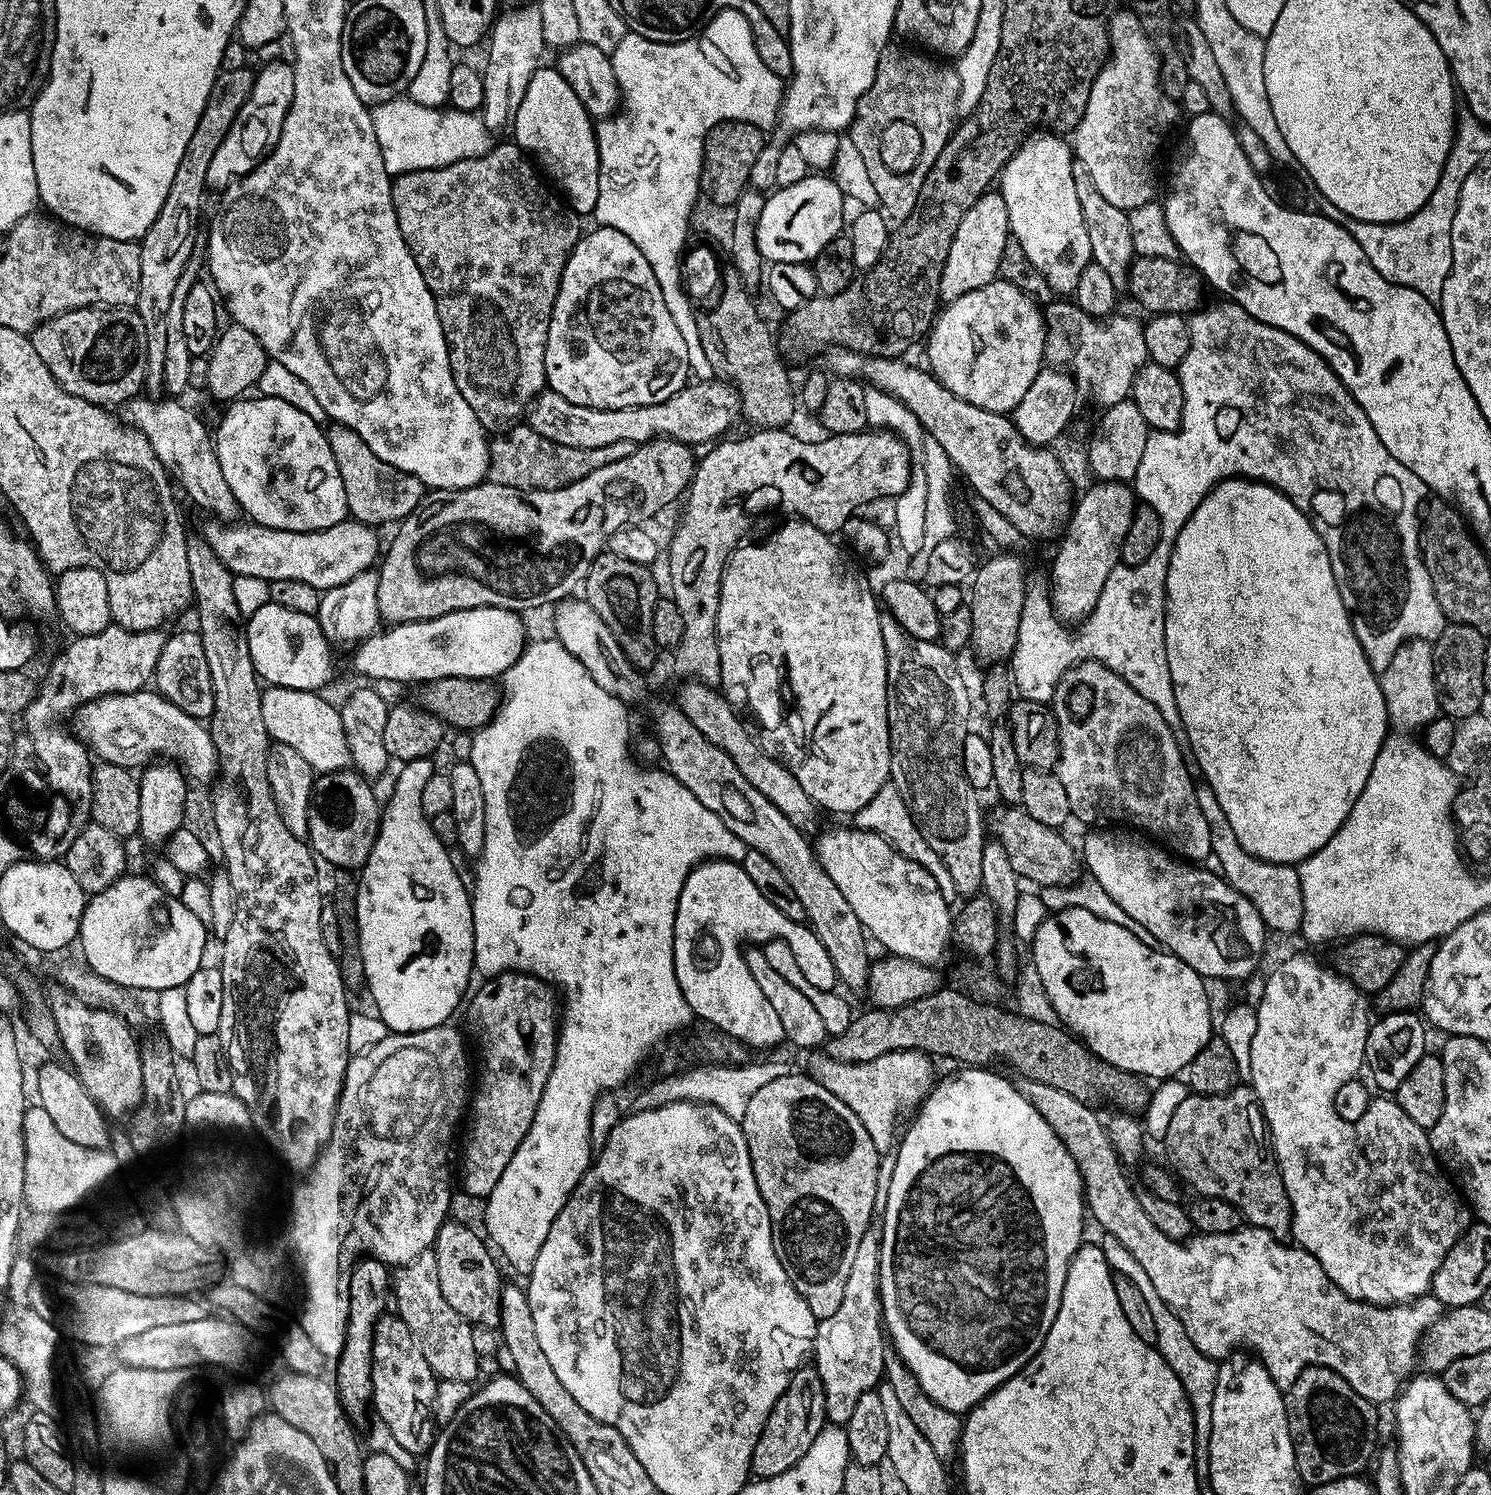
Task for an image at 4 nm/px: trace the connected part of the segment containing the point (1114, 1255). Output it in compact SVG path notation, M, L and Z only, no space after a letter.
M1107 1234L1101 1235L1101 1237L1099 1237L1098 1243L1100 1249L1106 1254L1108 1265L1112 1268L1113 1273L1122 1275L1140 1285L1142 1295L1146 1298L1147 1305L1150 1306L1151 1317L1154 1318L1157 1330L1157 1340L1154 1346L1160 1351L1162 1358L1170 1366L1170 1370L1174 1370L1174 1374L1178 1374L1178 1382L1182 1382L1182 1390L1186 1390L1186 1398L1190 1402L1190 1406L1194 1410L1212 1409L1214 1386L1218 1382L1217 1361L1202 1354L1202 1350L1198 1350L1198 1346L1194 1346L1194 1342L1190 1342L1190 1334L1186 1334L1186 1326L1168 1309L1166 1302L1162 1302L1162 1298L1154 1290L1154 1286L1146 1278L1146 1270L1142 1270L1142 1266L1138 1266L1138 1258L1134 1258L1134 1254L1130 1254L1130 1250L1126 1250L1126 1246L1122 1246L1122 1242L1118 1242L1118 1238Z

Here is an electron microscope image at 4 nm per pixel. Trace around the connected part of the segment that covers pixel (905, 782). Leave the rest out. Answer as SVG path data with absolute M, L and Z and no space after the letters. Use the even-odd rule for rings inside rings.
M887 610L880 613L880 625L882 626L882 638L886 646L886 658L888 659L888 729L890 730L890 746L892 747L892 761L890 762L891 783L896 785L896 789L902 794L902 798L908 801L908 812L912 815L913 822L916 823L916 829L922 834L922 838L938 854L938 858L946 866L950 874L950 882L954 882L954 893L957 897L971 898L981 891L982 884L982 854L983 846L986 841L984 828L986 832L986 820L980 813L980 800L976 789L970 786L970 782L964 773L964 763L962 762L962 750L964 749L964 740L970 731L968 725L968 715L972 712L972 700L968 697L968 688L964 685L964 676L956 669L957 657L949 652L943 644L935 640L923 640L914 638L891 616Z

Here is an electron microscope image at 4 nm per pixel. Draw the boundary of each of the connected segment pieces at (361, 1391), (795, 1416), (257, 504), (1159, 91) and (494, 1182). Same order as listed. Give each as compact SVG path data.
M361 1259L352 1270L350 1288L352 1301L348 1315L348 1338L344 1343L344 1351L335 1361L334 1383L336 1391L340 1393L340 1401L344 1403L344 1411L349 1417L357 1418L364 1412L364 1400L368 1402L372 1399L372 1342L376 1337L377 1323L386 1312L384 1303L390 1300L389 1265L383 1264L381 1260Z
M802 1366L790 1378L782 1398L774 1402L774 1410L770 1410L762 1426L762 1434L758 1434L758 1442L752 1455L751 1475L768 1479L790 1470L813 1445L814 1438L823 1430L827 1419L826 1394L822 1390L822 1378L816 1373L815 1367Z
M261 394L254 395L253 400L239 398L231 401L224 412L224 417L220 420L220 425L214 428L214 443L218 462L222 466L222 475L226 478L226 483L230 485L230 490L234 490L234 498L240 503L243 515L249 521L261 524L267 528L277 528L278 530L290 530L291 532L313 532L334 526L342 522L348 516L346 506L346 490L342 490L342 474L338 474L338 462L334 462L334 454L330 450L325 429L309 415L304 414L298 407L292 406L289 402L284 402L281 398L268 397Z
M1135 11L1111 13L1108 21L1108 63L1094 78L1082 122L1074 133L1074 156L1079 164L1086 166L1090 182L1098 186L1098 194L1114 206L1130 213L1136 207L1155 201L1156 195L1156 155L1164 144L1164 135L1179 122L1182 109L1175 100L1164 92L1160 78L1162 63L1152 40L1147 36L1144 22Z
M503 972L497 976L485 979L484 985L476 992L476 997L472 1000L472 1005L468 1008L468 1020L472 1023L472 1032L480 1036L480 1048L484 1051L484 1065L480 1068L480 1093L473 1095L470 1100L470 1116L472 1112L472 1125L468 1128L468 1141L464 1144L464 1188L472 1196L486 1198L498 1186L498 1178L506 1172L506 1166L510 1166L510 1158L514 1158L514 1150L522 1146L522 1138L530 1130L534 1122L534 1114L538 1114L538 1102L542 1102L542 1094L546 1090L546 1082L554 1070L556 1061L556 1041L562 1023L562 1008L558 1003L557 989L544 980L539 980L536 976L529 976L527 972Z

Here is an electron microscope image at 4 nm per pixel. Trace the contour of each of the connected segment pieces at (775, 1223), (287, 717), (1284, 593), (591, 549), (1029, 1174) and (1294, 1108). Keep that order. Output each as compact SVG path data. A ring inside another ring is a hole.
M789 1074L782 1078L768 1080L766 1086L762 1086L762 1090L758 1090L758 1094L754 1094L754 1098L750 1098L750 1103L746 1105L746 1114L738 1123L746 1138L746 1146L750 1150L750 1162L754 1170L754 1178L758 1182L758 1190L766 1202L766 1210L770 1214L772 1241L774 1250L782 1262L782 1270L786 1270L794 1290L798 1290L798 1294L802 1294L806 1306L810 1306L817 1321L830 1318L830 1314L834 1314L834 1310L838 1310L838 1305L842 1302L843 1286L846 1285L846 1278L850 1275L850 1266L853 1265L854 1258L857 1257L858 1246L861 1245L863 1235L874 1221L872 1211L875 1208L877 1211L878 1208L876 1192L880 1188L878 1186L878 1170L882 1154L874 1146L870 1134L866 1134L866 1126L862 1126L862 1122L858 1122L858 1114L854 1114L854 1110L850 1110L850 1106L846 1106L846 1102L842 1102L842 1098L830 1094L830 1090L826 1090L826 1086L818 1086L818 1082L814 1082L812 1077L807 1074L801 1074L801 1076Z
M265 687L262 692L262 722L266 722L266 730L273 741L285 744L298 750L306 762L310 762L313 773L342 772L352 764L350 745L346 738L346 730L342 728L339 707L320 697L319 691L290 690L289 688Z
M1243 478L1224 480L1206 494L1198 510L1194 510L1186 526L1182 526L1172 547L1170 566L1166 570L1164 637L1166 662L1170 666L1178 714L1182 714L1184 729L1190 738L1203 783L1214 790L1214 798L1218 798L1222 814L1226 814L1230 821L1230 830L1234 830L1238 842L1242 842L1242 850L1254 854L1259 860L1298 866L1322 850L1322 846L1334 838L1342 822L1346 822L1354 802L1358 802L1358 794L1362 794L1366 786L1366 778L1370 778L1374 758L1378 758L1378 750L1384 745L1390 725L1378 674L1370 666L1354 634L1342 594L1338 594L1338 582L1334 578L1334 566L1330 566L1330 554L1318 530L1314 530L1306 514L1294 506L1290 497L1260 480Z
M667 438L651 440L639 445L626 458L618 462L610 462L606 466L598 466L586 478L578 478L578 482L570 482L561 488L515 488L514 486L502 486L491 482L481 482L469 488L437 488L429 491L420 507L411 512L407 518L399 521L396 533L392 536L392 545L387 545L382 559L378 564L378 610L381 621L385 625L405 624L406 622L422 622L433 620L442 614L450 614L458 610L474 610L475 608L509 608L512 612L527 613L527 608L540 608L543 604L549 606L571 597L572 592L583 585L588 577L590 566L605 551L608 538L620 528L627 528L637 522L648 522L651 516L656 516L667 504L672 504L676 499L687 493L688 486L692 482L692 476L696 473L697 457L692 457L693 449L683 442Z
M964 1066L956 1071L960 1072L946 1077L945 1080L943 1077L936 1087L933 1088L932 1093L926 1097L924 1103L919 1105L918 1111L915 1113L915 1115L917 1114L916 1121L909 1126L908 1133L905 1136L903 1133L902 1139L895 1149L894 1155L896 1161L894 1162L894 1174L890 1178L890 1194L882 1202L884 1216L882 1216L883 1232L881 1234L879 1286L882 1322L886 1327L886 1336L890 1341L891 1347L902 1358L902 1362L906 1362L906 1366L914 1374L914 1378L918 1378L922 1390L926 1390L926 1394L930 1394L930 1398L934 1398L934 1402L938 1402L938 1406L942 1406L951 1412L967 1414L972 1411L972 1408L976 1404L981 1404L995 1388L1002 1386L1014 1374L1018 1374L1018 1370L1022 1370L1022 1366L1026 1366L1026 1362L1030 1362L1030 1358L1034 1358L1034 1354L1038 1354L1038 1350L1042 1346L1042 1342L1046 1338L1046 1334L1058 1314L1060 1300L1064 1297L1064 1283L1066 1282L1066 1274L1068 1273L1070 1262L1085 1239L1084 1216L1086 1220L1086 1197L1084 1195L1084 1178L1080 1175L1080 1168L1074 1162L1070 1150L1066 1150L1066 1146L1060 1141L1060 1136L1050 1126L1050 1122L1046 1122L1046 1118L1042 1118L1042 1114L1020 1093L1019 1087L1015 1083L1012 1085L1006 1077L992 1072L996 1070L989 1070L984 1066Z
M1292 956L1289 960L1284 960L1272 973L1268 976L1268 981L1264 984L1264 993L1260 996L1260 1004L1256 1008L1256 1017L1258 1018L1258 1030L1254 1030L1254 1042L1250 1042L1250 1074L1252 1075L1250 1087L1256 1092L1256 1097L1260 1100L1260 1108L1264 1111L1264 1123L1267 1131L1270 1133L1270 1148L1276 1158L1276 1164L1280 1168L1282 1174L1282 1182L1284 1189L1288 1195L1288 1201L1292 1204L1292 1235L1291 1239L1295 1241L1299 1247L1306 1249L1310 1254L1314 1254L1314 1258L1318 1258L1318 1262L1322 1266L1322 1270L1326 1270L1326 1274L1341 1288L1351 1300L1362 1300L1365 1304L1379 1304L1381 1306L1391 1306L1393 1304L1403 1304L1411 1302L1421 1296L1429 1295L1432 1279L1436 1271L1444 1265L1444 1259L1454 1246L1454 1242L1458 1242L1464 1237L1464 1232L1473 1223L1474 1216L1470 1211L1469 1205L1462 1199L1461 1193L1458 1191L1457 1185L1450 1179L1449 1173L1445 1171L1436 1155L1432 1152L1432 1143L1428 1140L1428 1132L1422 1127L1418 1126L1418 1122L1414 1122L1414 1118L1410 1118L1410 1114L1406 1114L1406 1110L1402 1110L1402 1106L1396 1103L1392 1098L1376 1098L1368 1105L1366 1114L1362 1114L1362 1118L1358 1118L1358 1122L1346 1122L1342 1118L1338 1118L1338 1114L1334 1110L1334 1096L1338 1094L1338 1089L1346 1082L1357 1079L1358 1073L1356 1072L1365 1067L1364 1062L1364 1047L1366 1046L1366 1038L1368 1037L1368 1030L1370 1027L1370 1019L1368 1020L1368 1004L1370 1008L1370 1000L1365 993L1352 985L1344 976L1336 971L1335 967L1324 964L1319 964L1312 956Z

